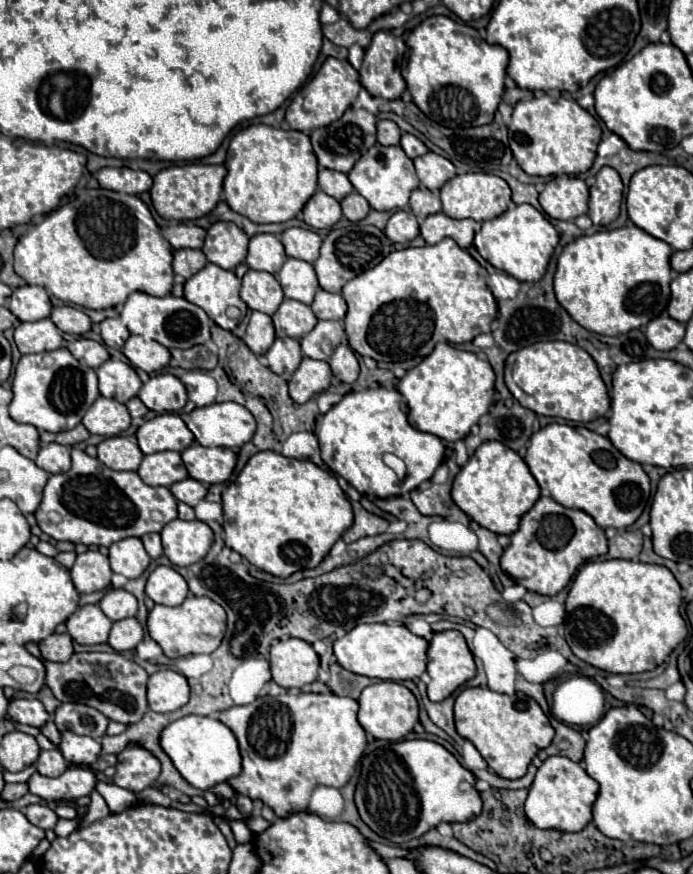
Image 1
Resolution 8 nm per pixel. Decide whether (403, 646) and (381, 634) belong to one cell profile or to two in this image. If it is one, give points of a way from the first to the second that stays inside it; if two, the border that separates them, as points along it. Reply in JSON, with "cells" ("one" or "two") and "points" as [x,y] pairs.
{"cells":"one","points":[[392,641]]}

